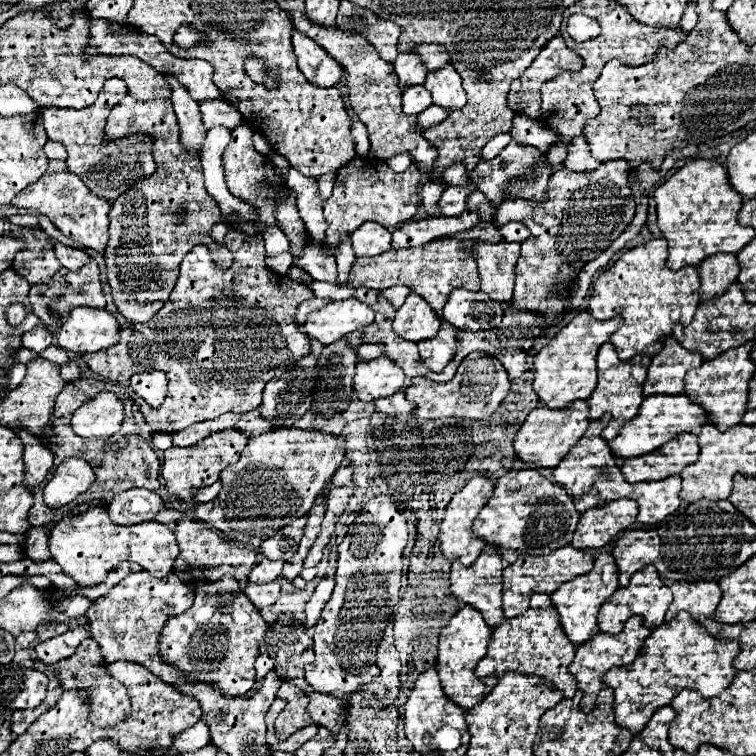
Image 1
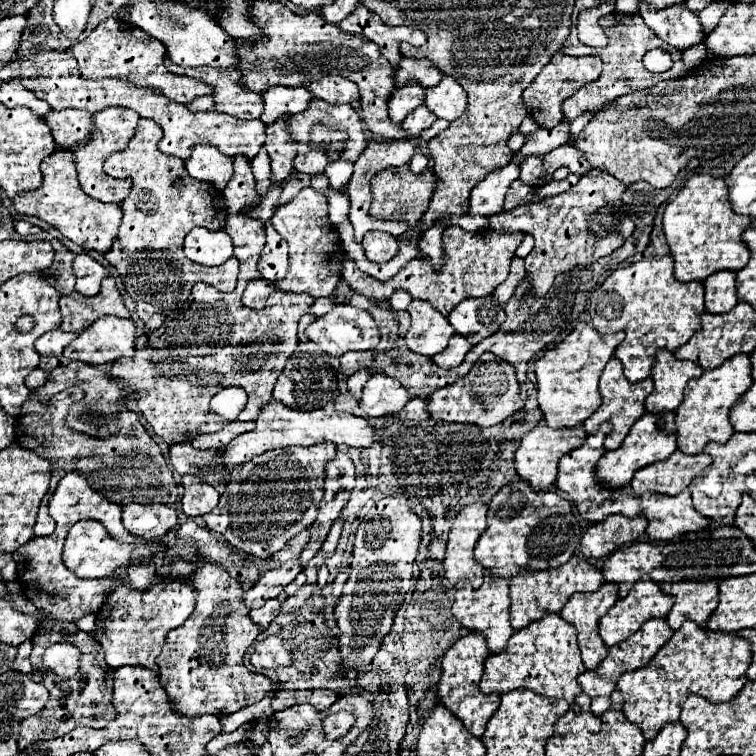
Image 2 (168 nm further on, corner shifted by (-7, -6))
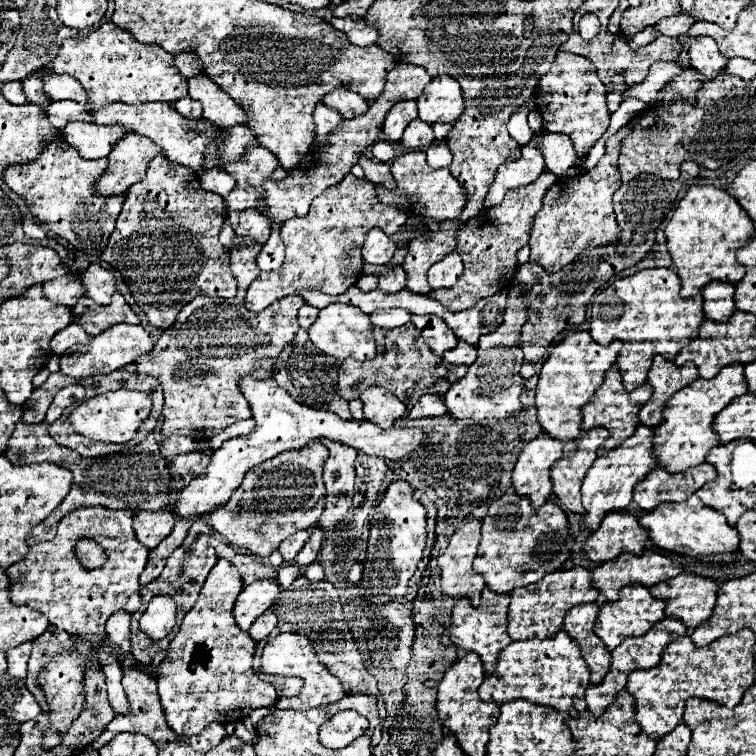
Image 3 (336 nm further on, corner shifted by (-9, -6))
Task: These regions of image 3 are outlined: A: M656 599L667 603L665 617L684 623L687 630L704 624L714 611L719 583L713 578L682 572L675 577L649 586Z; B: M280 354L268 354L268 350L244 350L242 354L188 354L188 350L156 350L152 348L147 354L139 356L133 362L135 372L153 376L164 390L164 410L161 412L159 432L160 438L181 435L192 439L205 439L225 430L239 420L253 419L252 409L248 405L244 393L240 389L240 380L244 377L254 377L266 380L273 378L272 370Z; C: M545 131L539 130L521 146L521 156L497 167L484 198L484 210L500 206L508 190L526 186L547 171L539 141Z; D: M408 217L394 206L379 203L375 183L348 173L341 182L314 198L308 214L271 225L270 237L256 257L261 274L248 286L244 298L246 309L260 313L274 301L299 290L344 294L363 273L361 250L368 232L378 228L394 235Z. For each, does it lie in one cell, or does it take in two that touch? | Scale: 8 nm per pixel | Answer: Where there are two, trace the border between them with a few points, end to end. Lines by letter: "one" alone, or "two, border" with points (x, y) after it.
A: one
B: one
C: one
D: two, border (282, 223), (279, 229), (279, 236), (284, 244), (283, 264), (278, 270), (261, 273)

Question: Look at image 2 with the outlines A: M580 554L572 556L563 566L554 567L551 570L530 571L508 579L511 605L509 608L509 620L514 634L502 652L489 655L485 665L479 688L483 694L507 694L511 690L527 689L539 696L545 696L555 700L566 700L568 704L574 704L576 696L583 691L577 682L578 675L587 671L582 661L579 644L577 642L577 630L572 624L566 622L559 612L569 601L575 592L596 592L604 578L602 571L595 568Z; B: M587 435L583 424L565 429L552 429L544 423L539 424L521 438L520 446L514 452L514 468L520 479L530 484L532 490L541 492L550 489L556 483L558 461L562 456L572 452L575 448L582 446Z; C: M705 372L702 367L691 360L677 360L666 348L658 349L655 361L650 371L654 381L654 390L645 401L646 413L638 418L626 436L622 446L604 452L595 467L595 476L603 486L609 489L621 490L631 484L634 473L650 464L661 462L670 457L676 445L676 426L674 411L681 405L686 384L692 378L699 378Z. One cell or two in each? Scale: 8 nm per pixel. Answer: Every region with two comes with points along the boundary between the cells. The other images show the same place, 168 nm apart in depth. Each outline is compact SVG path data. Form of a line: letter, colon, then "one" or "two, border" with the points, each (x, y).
A: two, border (558, 614), (546, 612), (540, 619), (531, 621), (522, 629), (515, 631)
B: one
C: two, border (673, 411), (661, 413), (646, 412)

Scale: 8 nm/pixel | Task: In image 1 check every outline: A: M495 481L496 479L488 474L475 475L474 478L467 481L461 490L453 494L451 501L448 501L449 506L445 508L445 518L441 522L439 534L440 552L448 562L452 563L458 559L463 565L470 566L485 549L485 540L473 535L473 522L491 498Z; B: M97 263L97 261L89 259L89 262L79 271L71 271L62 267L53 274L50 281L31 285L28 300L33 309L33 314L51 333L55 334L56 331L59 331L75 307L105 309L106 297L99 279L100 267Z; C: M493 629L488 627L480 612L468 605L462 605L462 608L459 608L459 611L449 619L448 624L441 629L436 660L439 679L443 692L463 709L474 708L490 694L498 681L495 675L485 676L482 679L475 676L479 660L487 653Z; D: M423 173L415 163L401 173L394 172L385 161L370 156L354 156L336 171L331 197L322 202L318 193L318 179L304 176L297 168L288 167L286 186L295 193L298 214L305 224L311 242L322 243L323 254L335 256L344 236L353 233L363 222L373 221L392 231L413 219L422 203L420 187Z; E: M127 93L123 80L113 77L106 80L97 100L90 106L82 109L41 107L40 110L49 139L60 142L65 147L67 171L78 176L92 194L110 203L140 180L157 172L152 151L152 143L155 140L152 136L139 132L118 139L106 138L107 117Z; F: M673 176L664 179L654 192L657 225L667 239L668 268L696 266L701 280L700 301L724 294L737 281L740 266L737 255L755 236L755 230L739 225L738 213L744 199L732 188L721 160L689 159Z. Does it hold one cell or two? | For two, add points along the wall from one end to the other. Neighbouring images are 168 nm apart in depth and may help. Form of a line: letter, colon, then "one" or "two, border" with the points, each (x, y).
A: one
B: one
C: one
D: two, border (324, 203), (323, 217), (327, 227), (322, 243)
E: one
F: two, border (735, 254), (729, 252), (714, 253), (709, 255), (698, 267)

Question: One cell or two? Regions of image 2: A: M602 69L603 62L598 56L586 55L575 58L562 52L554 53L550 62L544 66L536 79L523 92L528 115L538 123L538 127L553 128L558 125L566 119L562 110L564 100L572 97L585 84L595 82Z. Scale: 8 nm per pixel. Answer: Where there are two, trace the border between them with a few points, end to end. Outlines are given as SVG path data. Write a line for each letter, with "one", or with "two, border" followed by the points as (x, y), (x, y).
A: one

